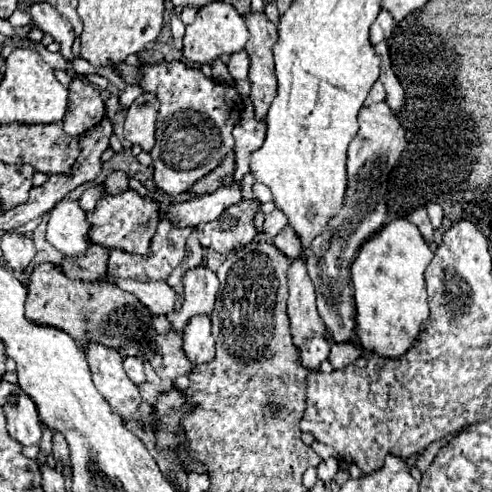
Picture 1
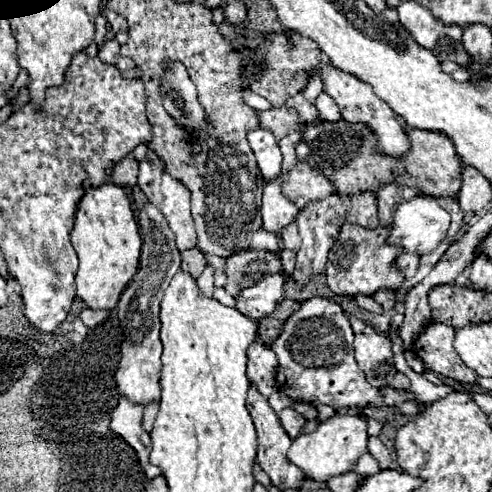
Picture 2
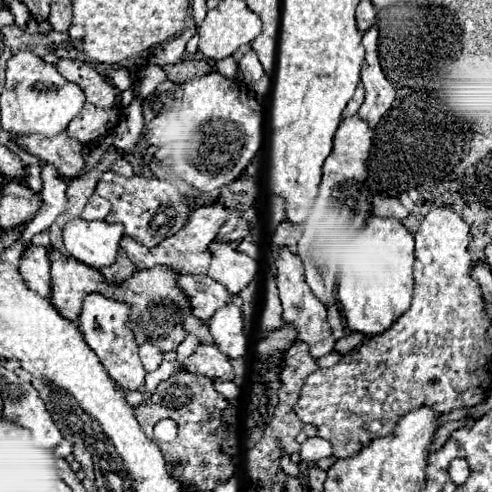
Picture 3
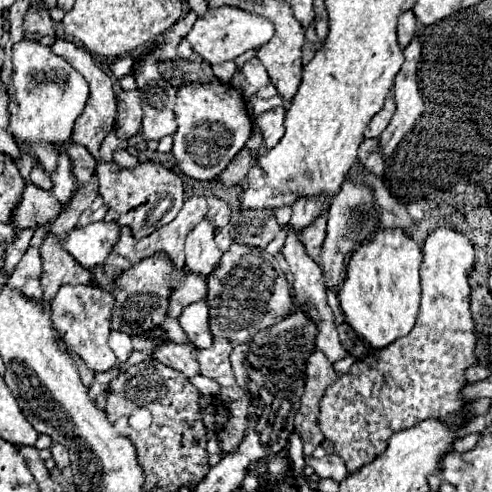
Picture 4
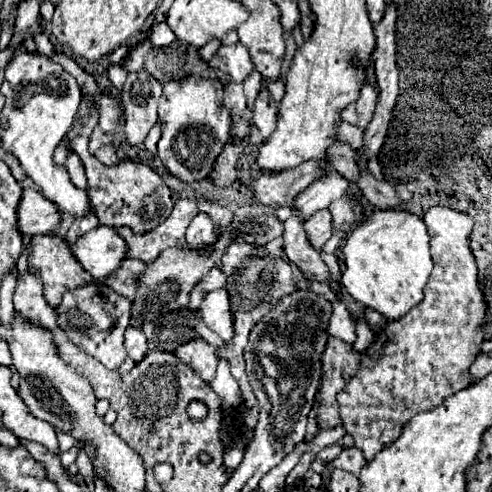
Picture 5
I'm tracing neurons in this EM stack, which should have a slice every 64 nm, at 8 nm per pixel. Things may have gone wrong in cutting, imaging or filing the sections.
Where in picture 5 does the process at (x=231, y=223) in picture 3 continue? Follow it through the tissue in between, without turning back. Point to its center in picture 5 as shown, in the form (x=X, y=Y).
(x=220, y=215)

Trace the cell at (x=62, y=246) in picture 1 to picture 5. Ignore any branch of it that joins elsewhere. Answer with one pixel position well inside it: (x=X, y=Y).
(x=102, y=251)

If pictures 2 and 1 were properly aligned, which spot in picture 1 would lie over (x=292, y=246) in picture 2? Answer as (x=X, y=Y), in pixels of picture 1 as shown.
(x=192, y=240)

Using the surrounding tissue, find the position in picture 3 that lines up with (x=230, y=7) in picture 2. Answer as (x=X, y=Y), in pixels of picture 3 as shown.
(x=213, y=474)

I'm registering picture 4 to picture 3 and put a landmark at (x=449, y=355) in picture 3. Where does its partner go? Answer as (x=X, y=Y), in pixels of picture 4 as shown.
(x=442, y=384)

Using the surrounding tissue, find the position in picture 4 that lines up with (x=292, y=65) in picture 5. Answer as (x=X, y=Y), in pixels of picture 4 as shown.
(x=308, y=77)

